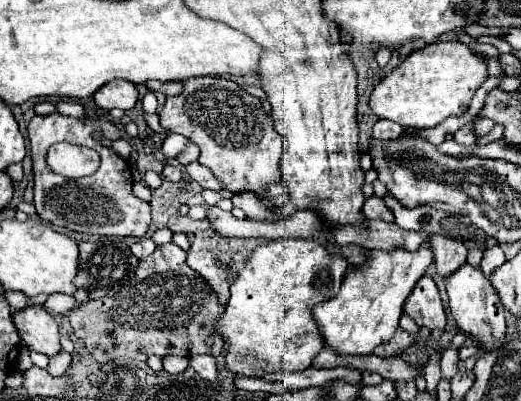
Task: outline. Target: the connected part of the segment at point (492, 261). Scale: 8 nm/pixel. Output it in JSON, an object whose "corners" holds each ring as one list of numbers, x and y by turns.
{"corners":[[495,246,493,250,485,252,483,254,483,260,481,260,481,272,485,274,485,278,489,278,501,264,505,262,505,254,499,246]]}

